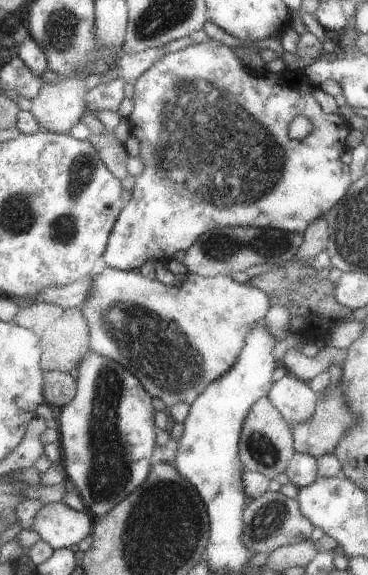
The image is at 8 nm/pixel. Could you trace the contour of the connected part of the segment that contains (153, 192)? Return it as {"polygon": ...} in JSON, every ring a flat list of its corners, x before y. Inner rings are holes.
{"polygon":[[207,41,207,43,199,43,189,45,175,52,166,54,161,57,154,65,151,65,144,73,141,73,132,83,133,103,131,113,126,118,130,126,130,134,137,139,139,143,138,159,141,159,141,173,135,175,135,181,131,190,131,198,124,203,119,216,117,217,111,233,109,233,105,251,97,259,93,270,101,270,103,267,109,267,117,270,135,270,139,265,147,259,155,259,155,261,169,261,173,259,173,254,177,251,188,249,195,239,214,229,215,227,224,226,250,226,250,227,275,227,275,229,283,229,283,231,293,231,302,235,307,229,307,225,317,219,321,215,329,212,337,201,345,195,345,191,350,187,351,179,348,173,347,164,341,163,340,155,345,146,345,138,350,132,348,121,337,114,324,113,321,107,317,105,315,97,313,97,313,88,309,79,305,77,303,71,287,72,282,70,277,75,271,74,266,68,261,71,253,71,245,66,237,55,233,52,233,48,227,47,219,41],[297,117,305,117,311,123,311,132,299,140,293,140,288,137,289,125,293,119]]}

